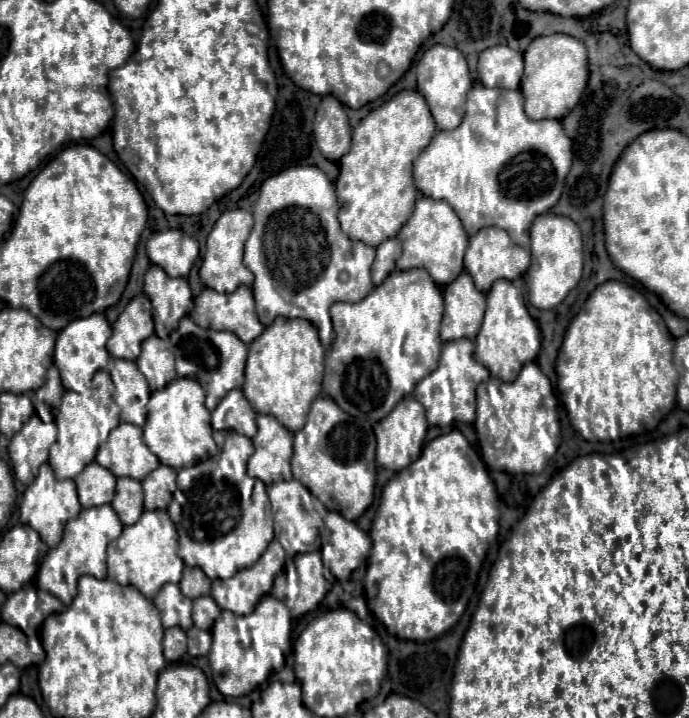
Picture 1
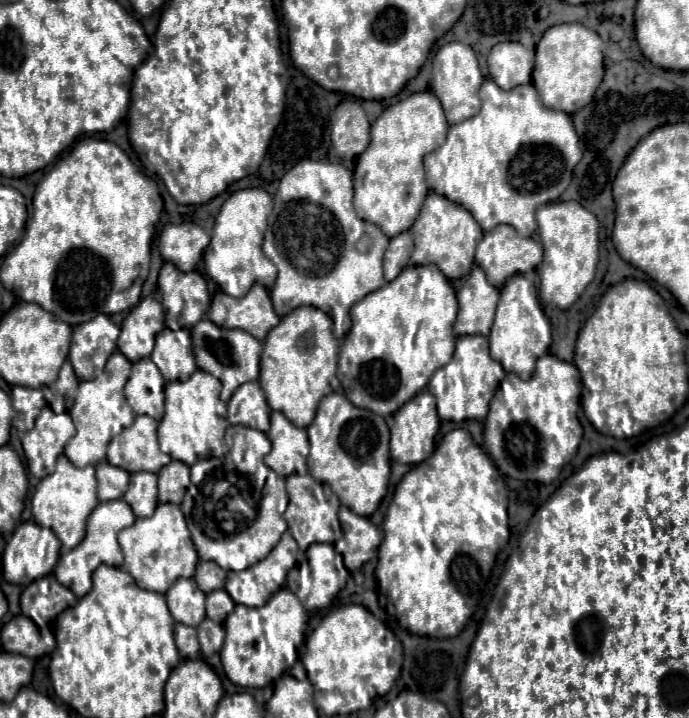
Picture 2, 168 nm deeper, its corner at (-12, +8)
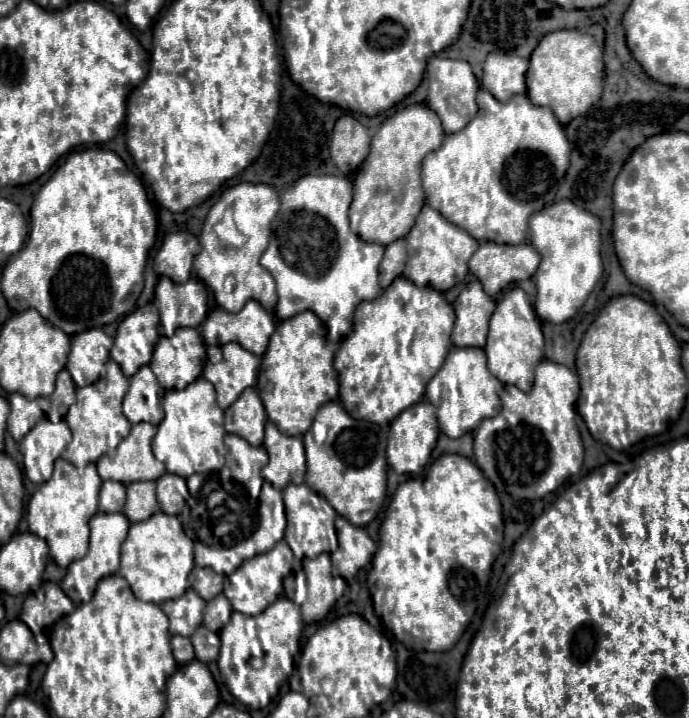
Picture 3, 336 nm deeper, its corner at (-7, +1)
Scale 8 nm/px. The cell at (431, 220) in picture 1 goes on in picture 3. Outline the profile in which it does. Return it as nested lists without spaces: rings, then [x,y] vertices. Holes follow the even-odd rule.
[[[423,206],[415,226],[405,236],[405,242],[407,242],[409,260],[403,276],[411,280],[415,286],[431,286],[433,290],[439,290],[439,292],[447,292],[467,276],[467,262],[471,254],[477,250],[477,240],[471,238],[471,234],[447,222],[431,206]]]

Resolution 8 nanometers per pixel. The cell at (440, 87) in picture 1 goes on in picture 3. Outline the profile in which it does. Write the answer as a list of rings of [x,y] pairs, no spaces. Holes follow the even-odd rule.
[[[433,56],[433,58],[429,58],[427,80],[429,80],[429,102],[427,104],[431,110],[435,110],[435,114],[439,114],[445,134],[459,132],[463,126],[467,126],[475,118],[475,114],[477,114],[475,94],[479,90],[479,82],[477,82],[475,74],[471,72],[469,62]]]

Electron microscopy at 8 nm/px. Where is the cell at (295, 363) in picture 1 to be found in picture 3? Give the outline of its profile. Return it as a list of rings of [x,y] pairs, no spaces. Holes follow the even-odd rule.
[[[307,310],[307,312],[301,312],[293,318],[287,318],[277,324],[275,334],[269,340],[269,348],[263,354],[263,368],[259,374],[257,392],[265,404],[268,419],[275,426],[279,426],[279,430],[283,430],[283,434],[303,436],[311,428],[319,406],[323,406],[331,400],[337,400],[339,380],[337,380],[335,368],[333,368],[333,356],[335,356],[335,344],[327,338],[327,328],[323,326],[323,322],[319,322],[319,318],[313,312]]]

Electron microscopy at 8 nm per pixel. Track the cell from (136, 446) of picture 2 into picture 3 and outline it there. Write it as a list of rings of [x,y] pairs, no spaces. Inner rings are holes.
[[[139,422],[131,428],[131,434],[111,454],[103,454],[97,460],[97,470],[103,480],[115,480],[121,484],[139,480],[157,480],[165,474],[165,466],[153,456],[151,440],[157,428],[149,422]]]

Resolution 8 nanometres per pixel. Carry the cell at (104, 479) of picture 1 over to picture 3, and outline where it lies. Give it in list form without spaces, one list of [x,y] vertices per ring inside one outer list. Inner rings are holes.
[[[103,482],[99,494],[99,512],[123,512],[125,486],[121,482]]]

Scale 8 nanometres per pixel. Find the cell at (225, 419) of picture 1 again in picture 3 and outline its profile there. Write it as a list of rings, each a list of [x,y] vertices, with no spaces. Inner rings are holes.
[[[255,388],[243,390],[239,400],[225,410],[225,430],[245,438],[251,446],[263,444],[263,428],[267,414]]]

